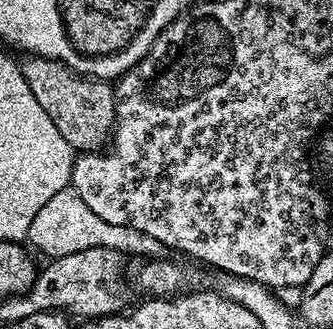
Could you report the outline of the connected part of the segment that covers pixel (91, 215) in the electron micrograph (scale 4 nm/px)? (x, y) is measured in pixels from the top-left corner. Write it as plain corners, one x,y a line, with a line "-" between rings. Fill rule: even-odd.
73,188
56,192
56,196
52,196
52,200
48,200
40,212
36,212
26,237
29,245
35,251
38,249
40,253
46,254
47,259
72,256
72,252
84,252
88,248
112,248
123,256
143,254
141,257
146,260
162,260
168,254
168,248
160,244
160,240
152,240
152,236
136,232
136,228
131,226
108,224
108,220
100,220
100,216
96,216
96,212
92,212
92,208
80,200

